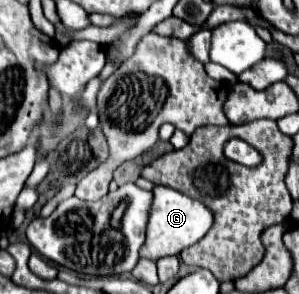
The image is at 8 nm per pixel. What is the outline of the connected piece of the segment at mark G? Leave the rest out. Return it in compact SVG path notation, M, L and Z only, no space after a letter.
M154 187L152 205L150 205L150 213L148 213L146 241L140 249L140 257L156 261L166 255L180 255L180 251L184 247L198 243L208 233L210 227L212 227L212 213L200 201L186 197L184 193L170 189L170 187Z

